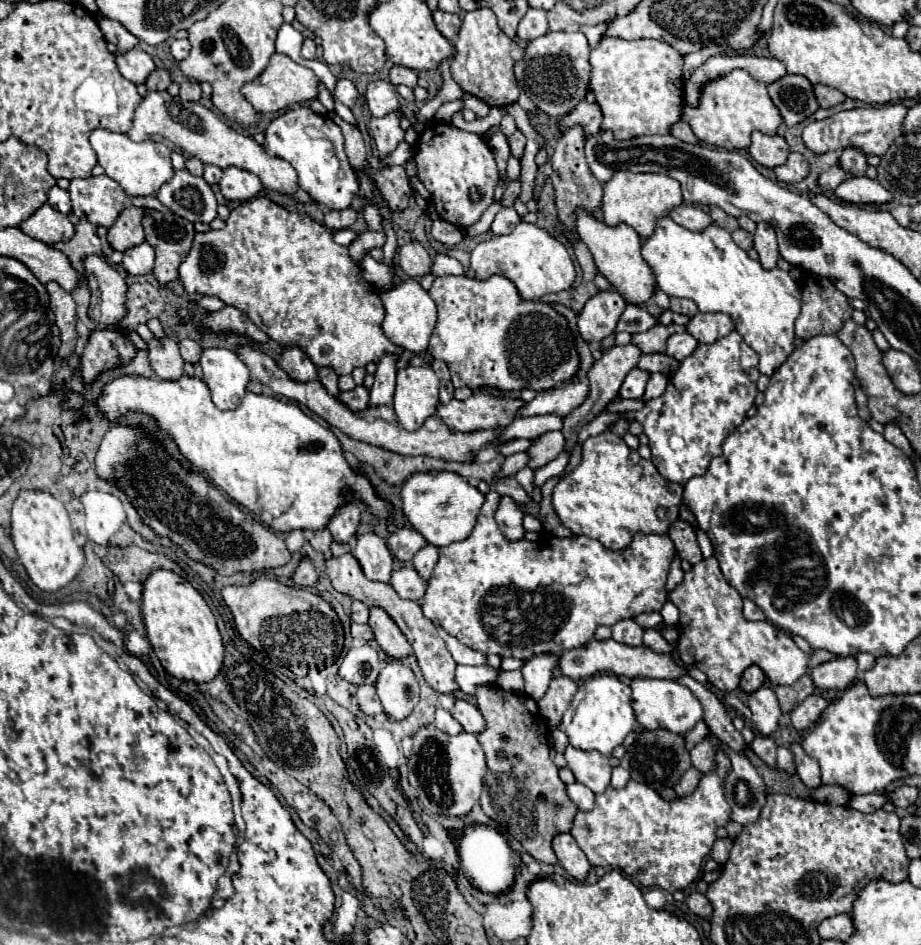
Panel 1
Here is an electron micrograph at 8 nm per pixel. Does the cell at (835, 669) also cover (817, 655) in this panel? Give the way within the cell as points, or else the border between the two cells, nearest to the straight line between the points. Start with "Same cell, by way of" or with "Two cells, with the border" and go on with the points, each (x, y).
Two cells, with the border (809, 669), (815, 668), (816, 666), (823, 664), (824, 662), (835, 660), (837, 657)

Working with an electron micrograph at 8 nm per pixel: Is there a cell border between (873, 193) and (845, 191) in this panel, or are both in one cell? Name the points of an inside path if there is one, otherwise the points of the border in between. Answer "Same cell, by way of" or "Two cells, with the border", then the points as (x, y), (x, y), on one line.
Same cell, by way of (859, 190)

